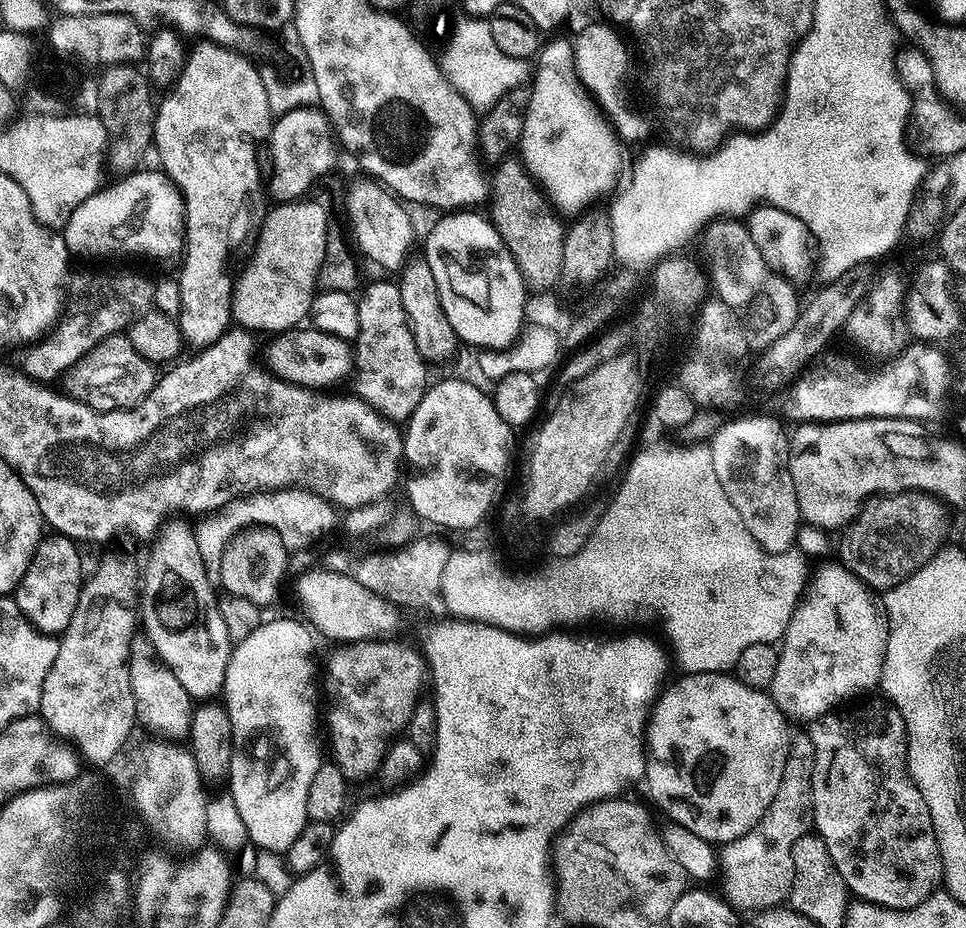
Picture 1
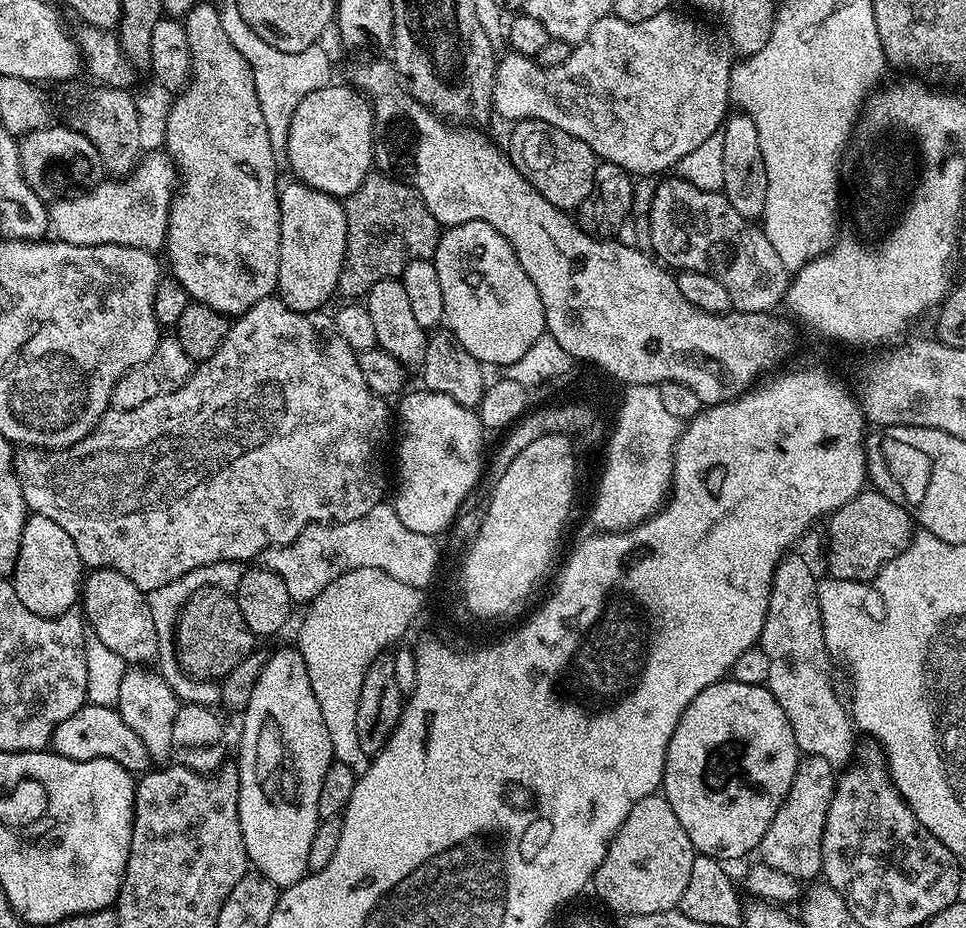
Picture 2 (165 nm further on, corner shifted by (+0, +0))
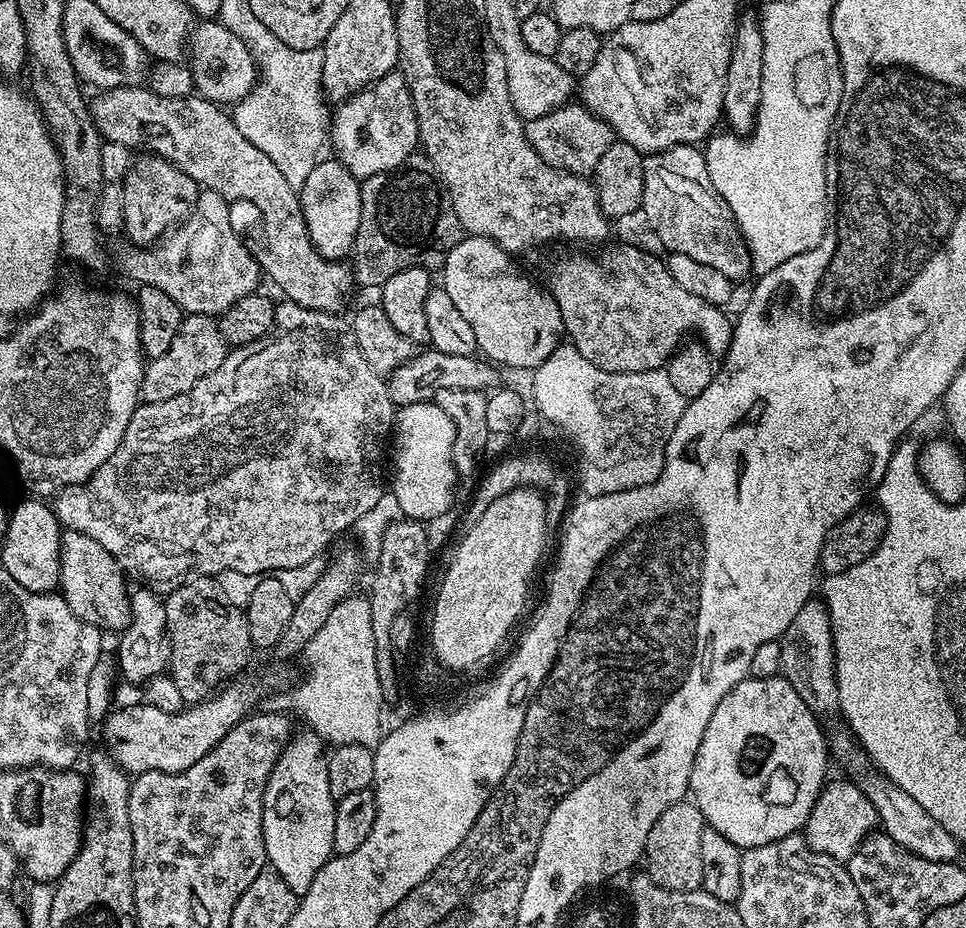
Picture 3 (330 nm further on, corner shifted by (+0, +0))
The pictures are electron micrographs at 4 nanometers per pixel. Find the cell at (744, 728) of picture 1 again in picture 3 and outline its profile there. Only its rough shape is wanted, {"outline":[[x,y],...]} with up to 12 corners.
{"outline":[[783,675],[743,680],[688,783],[741,850],[797,835],[830,744]]}

